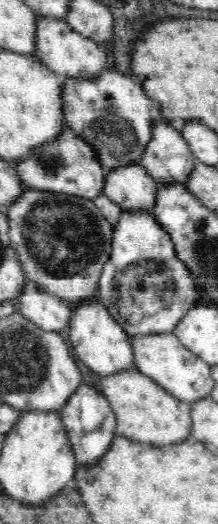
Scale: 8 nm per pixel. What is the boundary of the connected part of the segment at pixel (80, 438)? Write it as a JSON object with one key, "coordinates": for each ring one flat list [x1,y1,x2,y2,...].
{"coordinates":[[85,384,80,385,59,412,64,429,67,430,77,466,95,463,111,448,111,443,116,437,116,415,112,411,108,399,96,388]]}

